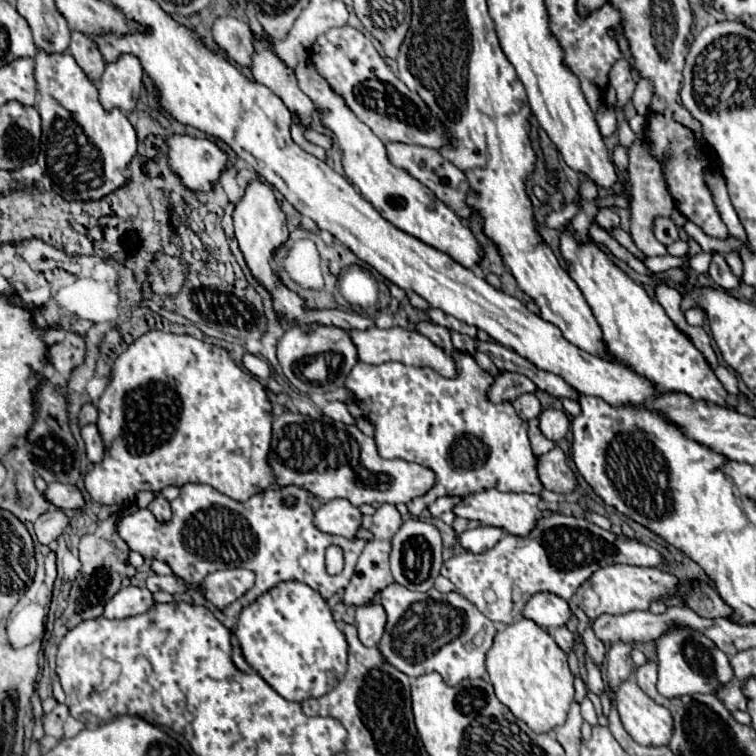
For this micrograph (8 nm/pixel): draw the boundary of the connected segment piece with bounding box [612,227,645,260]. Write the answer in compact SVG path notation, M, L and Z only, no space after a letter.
M616 227L612 230L612 235L619 244L623 245L623 247L625 247L629 252L633 253L633 255L635 255L637 258L640 260L645 258L645 255L634 244L631 236L625 231Z

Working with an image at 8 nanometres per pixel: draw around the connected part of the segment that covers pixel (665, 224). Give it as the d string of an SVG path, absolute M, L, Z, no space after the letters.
M657 217L655 223L655 239L663 245L671 245L673 241L679 239L677 235L677 227L673 225L673 221L669 221L667 217Z

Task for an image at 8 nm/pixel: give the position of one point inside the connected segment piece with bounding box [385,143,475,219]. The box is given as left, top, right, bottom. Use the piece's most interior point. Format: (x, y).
(449, 184)

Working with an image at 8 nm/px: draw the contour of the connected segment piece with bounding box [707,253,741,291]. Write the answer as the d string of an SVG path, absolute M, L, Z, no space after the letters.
M713 253L713 259L711 259L711 265L709 265L707 273L711 275L711 279L721 289L727 289L727 291L739 287L739 283L741 283L741 279L731 273L731 269L729 269L729 265L725 261L725 255L721 255L721 253Z

